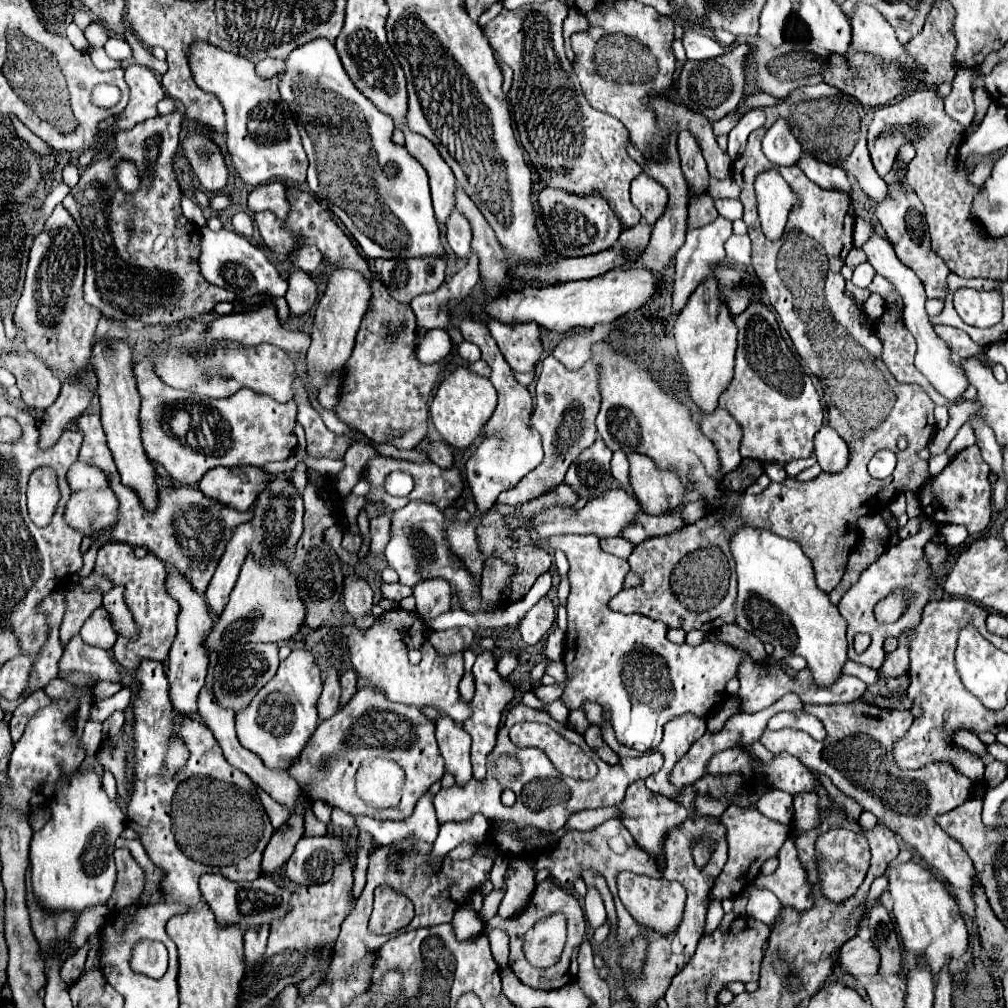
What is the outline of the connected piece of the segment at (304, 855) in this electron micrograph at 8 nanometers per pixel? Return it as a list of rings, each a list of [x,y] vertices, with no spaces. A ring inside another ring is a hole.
[[[302,837],[286,863],[286,875],[296,885],[326,883],[334,865],[346,857],[346,843],[340,837]]]

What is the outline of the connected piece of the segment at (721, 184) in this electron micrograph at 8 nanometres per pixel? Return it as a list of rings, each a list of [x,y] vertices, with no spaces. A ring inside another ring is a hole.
[[[732,177],[724,180],[712,179],[708,187],[708,194],[713,198],[739,198],[740,188]]]

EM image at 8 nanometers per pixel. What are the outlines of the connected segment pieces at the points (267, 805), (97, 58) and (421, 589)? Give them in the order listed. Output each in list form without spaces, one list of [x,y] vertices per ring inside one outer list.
[[[256,787],[256,793],[258,793],[258,797],[262,801],[262,807],[266,809],[266,813],[268,813],[270,821],[272,821],[272,827],[274,829],[276,827],[282,827],[282,823],[286,823],[286,815],[290,815],[290,809],[286,809],[280,803],[276,803],[262,787]]]
[[[89,47],[88,53],[95,67],[101,71],[123,68],[122,62],[110,59],[102,47]]]
[[[424,579],[414,587],[416,611],[420,617],[438,617],[452,607],[452,587],[446,579]]]

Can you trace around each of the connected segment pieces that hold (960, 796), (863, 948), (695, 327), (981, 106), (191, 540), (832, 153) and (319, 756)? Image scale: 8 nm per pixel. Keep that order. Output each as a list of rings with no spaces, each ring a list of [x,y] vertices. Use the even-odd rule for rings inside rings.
[[[832,703],[832,705],[804,705],[804,711],[816,715],[824,727],[828,737],[824,741],[814,741],[808,733],[796,729],[766,729],[760,737],[762,745],[778,755],[788,751],[798,757],[806,767],[822,771],[832,779],[832,783],[842,789],[846,795],[858,799],[862,807],[874,813],[880,821],[884,821],[894,833],[898,833],[912,849],[916,849],[926,865],[938,875],[942,875],[954,889],[972,889],[974,867],[968,853],[962,845],[952,839],[946,831],[942,831],[936,823],[938,815],[952,811],[962,805],[968,795],[972,781],[962,775],[952,763],[930,763],[916,771],[898,769],[892,761],[892,743],[900,739],[914,717],[910,711],[890,711],[872,703]],[[862,715],[862,717],[860,717]],[[862,733],[862,739],[860,739]]]
[[[854,937],[842,945],[838,965],[846,967],[848,973],[856,977],[874,977],[880,969],[880,953],[872,941],[862,941],[860,937]]]
[[[712,277],[702,281],[690,303],[682,309],[674,325],[674,339],[680,363],[686,371],[686,385],[692,401],[706,413],[714,413],[718,397],[726,391],[734,377],[734,351],[736,351],[736,327],[728,315],[728,307],[718,299],[718,285]]]
[[[978,87],[976,91],[974,91],[974,103],[976,103],[976,117],[974,117],[974,121],[980,121],[982,117],[984,117],[984,113],[986,113],[986,109],[988,109],[988,105],[992,102],[992,99],[988,93],[986,93],[986,89],[983,87]]]
[[[84,413],[82,417],[78,417],[76,423],[78,423],[78,429],[82,429],[82,433],[84,433],[84,441],[82,441],[78,459],[82,463],[98,467],[106,475],[110,489],[114,491],[114,495],[120,501],[118,521],[114,523],[112,529],[108,529],[104,533],[106,543],[112,539],[112,541],[128,543],[132,547],[136,547],[136,545],[146,547],[150,553],[160,557],[164,563],[174,565],[186,579],[190,579],[194,591],[198,595],[204,595],[204,591],[216,571],[218,559],[222,557],[234,529],[242,523],[248,523],[254,517],[254,511],[252,509],[236,511],[236,509],[228,507],[226,503],[218,503],[216,499],[206,497],[198,487],[166,485],[160,475],[156,475],[158,507],[154,511],[146,511],[142,507],[138,495],[130,487],[120,483],[120,475],[112,461],[112,453],[106,445],[106,435],[104,435],[104,429],[100,423],[100,415]]]
[[[826,83],[798,87],[788,97],[782,99],[782,103],[764,107],[768,129],[778,117],[786,119],[794,137],[802,145],[802,151],[808,155],[828,163],[828,165],[840,165],[844,171],[856,177],[860,187],[870,195],[874,201],[882,199],[886,195],[886,183],[884,179],[874,171],[868,147],[866,147],[866,111],[864,107],[850,95],[838,91],[836,87],[830,87]]]
[[[364,687],[336,715],[320,721],[306,751],[288,773],[302,787],[312,787],[310,791],[314,791],[314,801],[322,799],[350,815],[362,813],[374,819],[400,821],[414,811],[416,799],[420,799],[430,789],[430,785],[440,781],[444,775],[444,759],[438,751],[434,731],[434,721],[430,721],[418,707],[394,703],[382,691]],[[376,757],[388,757],[396,761],[406,773],[406,791],[402,795],[402,803],[390,811],[374,811],[372,807],[366,807],[354,793],[354,775],[360,763]]]

